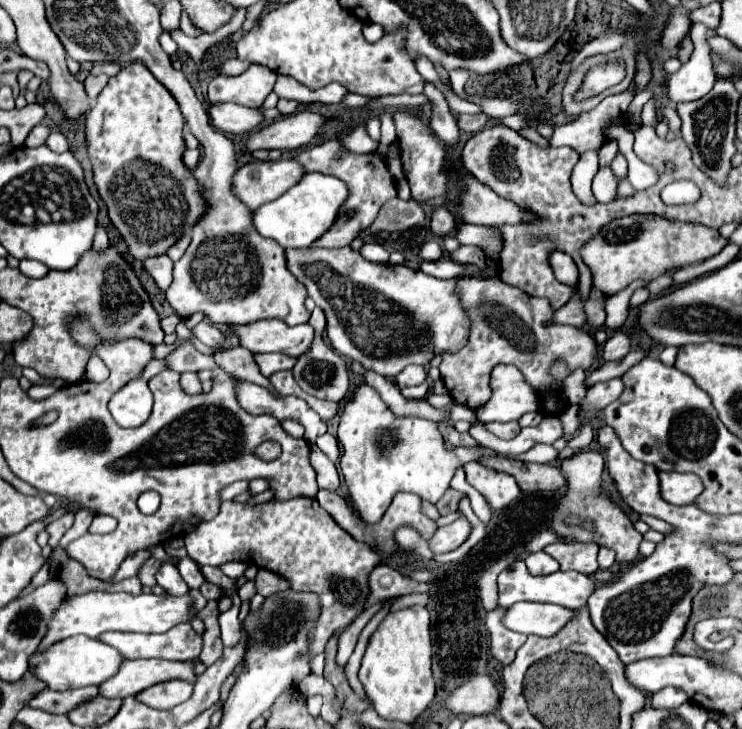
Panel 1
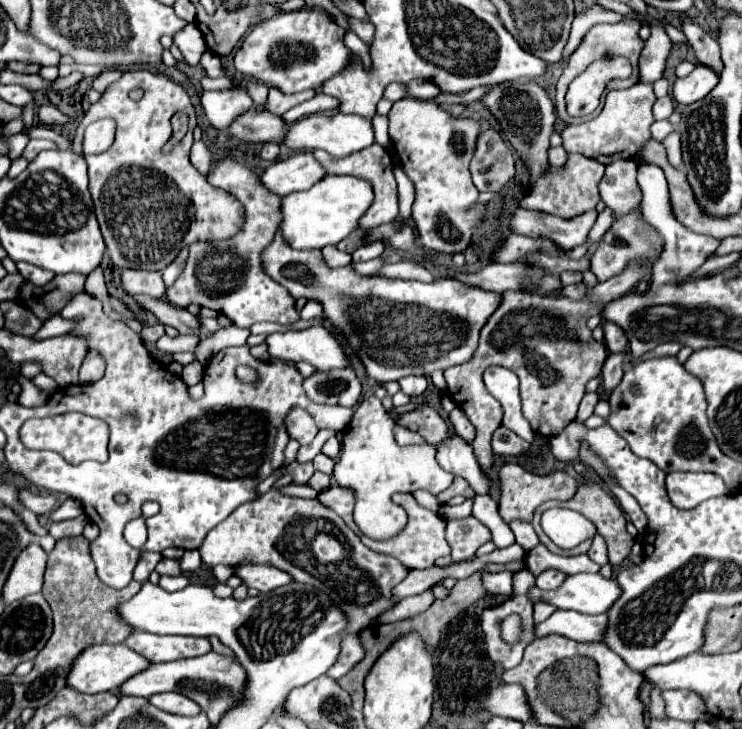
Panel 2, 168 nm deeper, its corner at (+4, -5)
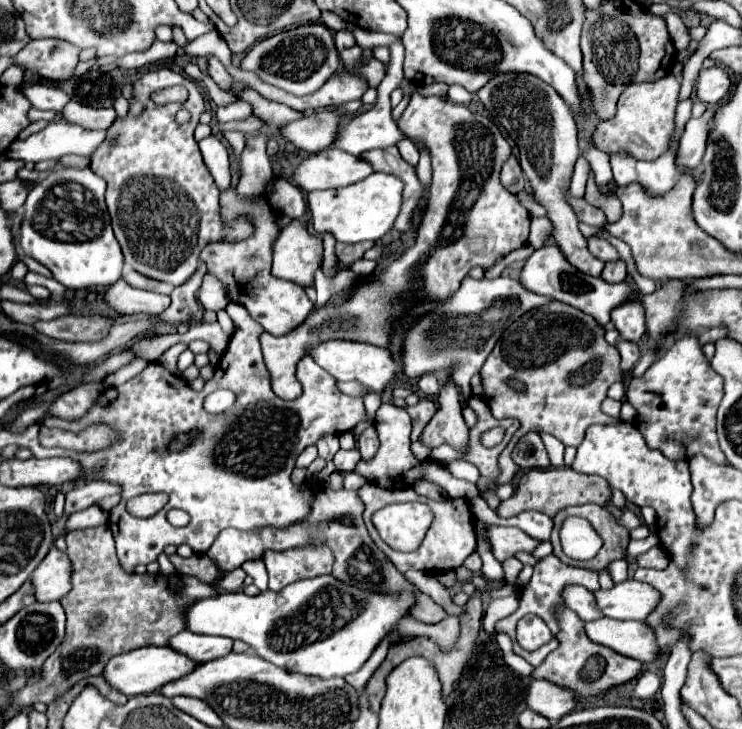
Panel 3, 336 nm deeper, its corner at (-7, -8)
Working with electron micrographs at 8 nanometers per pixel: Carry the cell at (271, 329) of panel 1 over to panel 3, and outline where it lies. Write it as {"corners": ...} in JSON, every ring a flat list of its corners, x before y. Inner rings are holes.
{"corners":[[327,340,323,344,315,344,307,348,307,356,311,356,321,368,325,368,333,378,351,382,357,380,365,384,367,388,381,392,385,386,391,384,393,374,397,370,397,364,393,362,391,354,385,348,367,344,367,342,351,342,351,340]]}

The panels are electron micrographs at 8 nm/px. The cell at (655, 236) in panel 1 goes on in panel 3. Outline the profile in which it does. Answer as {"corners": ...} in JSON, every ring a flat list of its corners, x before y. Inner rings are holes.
{"corners":[[619,258,619,260,605,262,601,278,607,280,607,282,623,282,623,280,627,280,627,264,625,264,625,260]]}

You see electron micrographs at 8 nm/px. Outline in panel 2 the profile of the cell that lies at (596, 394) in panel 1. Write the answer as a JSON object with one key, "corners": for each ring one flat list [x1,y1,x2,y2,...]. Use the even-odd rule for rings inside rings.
{"corners":[[610,353,604,367,602,367,602,389,610,393,624,375,624,357,626,353]]}

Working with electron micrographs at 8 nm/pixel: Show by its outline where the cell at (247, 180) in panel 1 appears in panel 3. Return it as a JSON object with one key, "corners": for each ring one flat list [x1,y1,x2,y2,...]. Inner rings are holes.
{"corners":[[329,148,301,160,301,164,293,172,293,182,299,188,329,190,363,180,371,172,373,168,357,156]]}

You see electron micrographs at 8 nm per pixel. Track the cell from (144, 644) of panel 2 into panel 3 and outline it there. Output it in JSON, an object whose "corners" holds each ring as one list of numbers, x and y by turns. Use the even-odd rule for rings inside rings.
{"corners":[[179,632,169,638,169,648,173,648,179,654,185,654,193,662,201,664,213,658,219,658,223,654,229,654,233,646,233,640,229,638,217,638,217,636,199,636,193,632]]}

